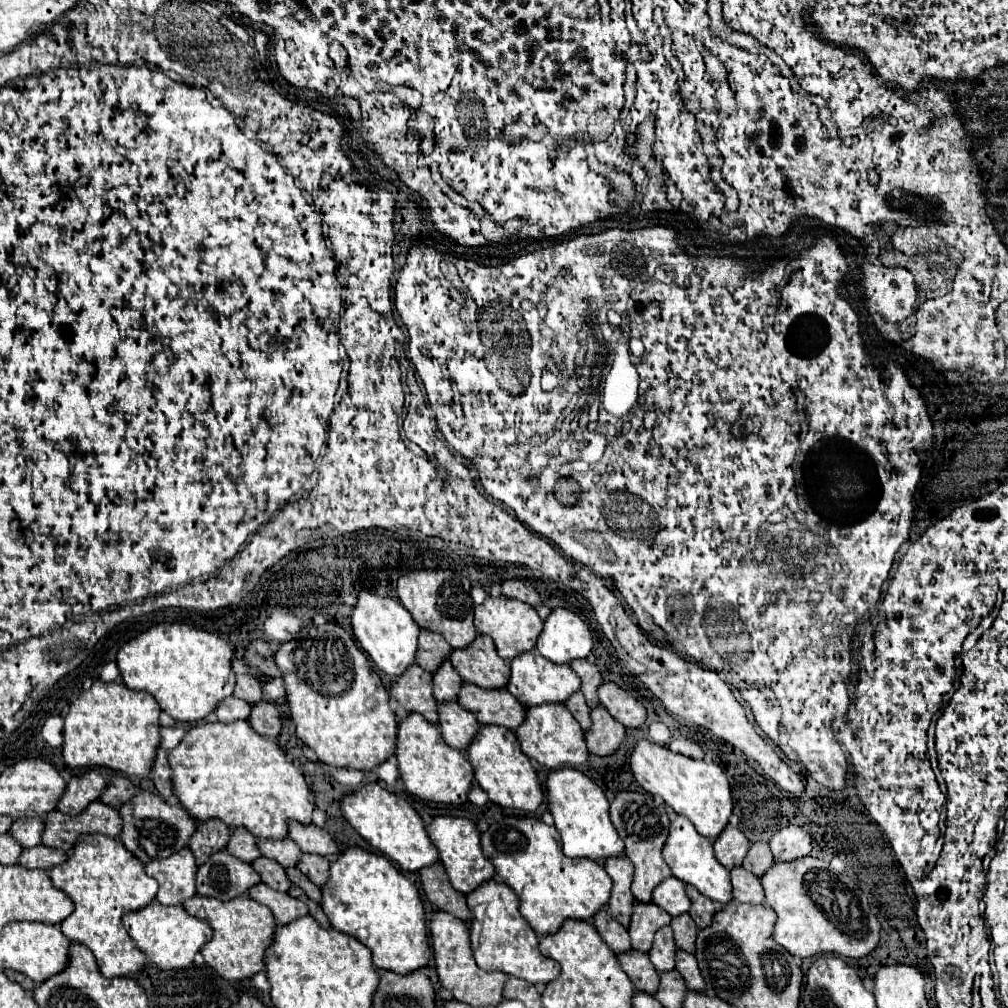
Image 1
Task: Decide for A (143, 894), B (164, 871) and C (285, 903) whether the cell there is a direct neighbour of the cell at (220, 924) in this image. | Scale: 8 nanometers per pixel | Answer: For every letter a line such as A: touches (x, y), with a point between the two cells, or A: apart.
A: apart
B: touches (189, 898)
C: touches (265, 906)

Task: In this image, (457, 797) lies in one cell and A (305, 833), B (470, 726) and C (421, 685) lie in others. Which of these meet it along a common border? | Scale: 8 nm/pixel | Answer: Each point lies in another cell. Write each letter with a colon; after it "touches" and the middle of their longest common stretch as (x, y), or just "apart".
A: apart
B: touches (448, 744)
C: touches (424, 718)

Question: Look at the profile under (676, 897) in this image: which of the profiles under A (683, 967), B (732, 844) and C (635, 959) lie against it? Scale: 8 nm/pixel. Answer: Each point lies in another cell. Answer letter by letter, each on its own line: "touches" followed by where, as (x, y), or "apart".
A: apart
B: apart
C: apart

